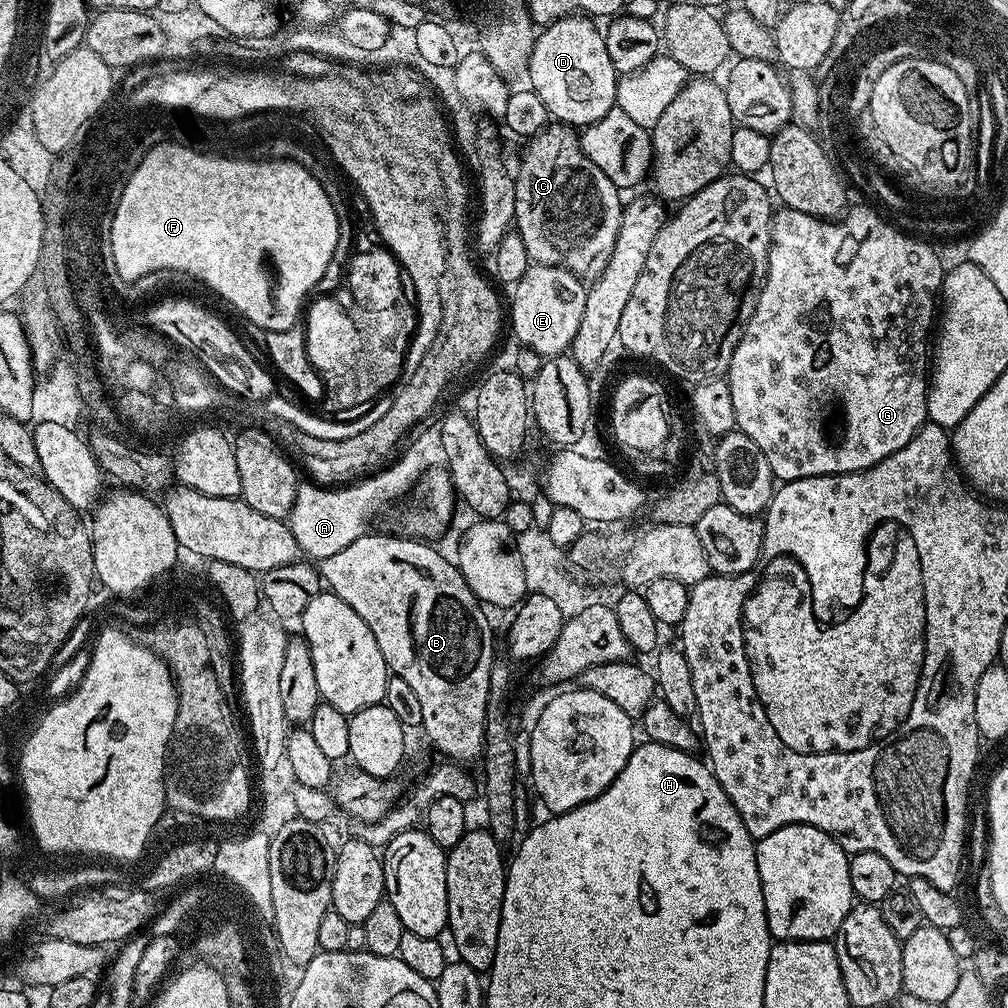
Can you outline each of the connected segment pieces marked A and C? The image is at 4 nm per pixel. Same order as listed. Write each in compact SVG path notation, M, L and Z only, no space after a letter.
M404 456L393 468L388 468L385 472L370 477L369 480L357 479L347 486L335 488L321 486L316 482L301 483L297 487L292 513L286 517L286 523L292 529L293 536L305 557L316 562L325 560L330 558L330 554L338 554L338 550L346 550L350 542L365 535L369 531L368 523L391 500L398 499L404 491L407 493L421 476L419 462L412 456Z
M559 122L548 127L527 141L528 149L520 160L520 169L515 169L516 218L514 231L526 246L526 254L532 264L558 266L570 270L579 280L597 280L614 254L614 242L620 229L622 211L621 189L616 187L580 148L580 138L575 127Z

